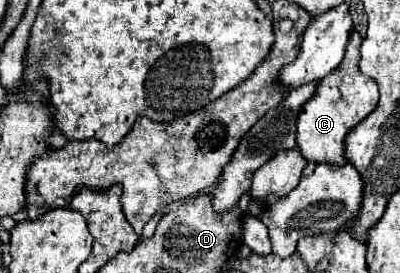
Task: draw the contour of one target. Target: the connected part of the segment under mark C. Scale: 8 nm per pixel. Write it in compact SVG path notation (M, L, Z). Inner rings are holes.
M351 31L345 59L339 63L339 67L333 73L323 77L315 95L299 111L297 147L307 161L343 167L347 163L347 159L345 159L347 133L351 133L351 129L355 129L363 119L367 119L367 115L377 107L379 89L377 89L375 81L371 81L371 77L359 73L361 41L363 41L361 35L357 31Z

